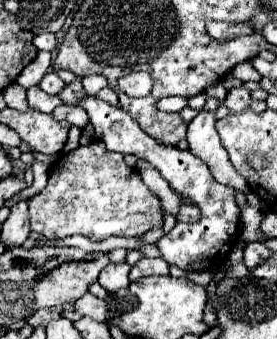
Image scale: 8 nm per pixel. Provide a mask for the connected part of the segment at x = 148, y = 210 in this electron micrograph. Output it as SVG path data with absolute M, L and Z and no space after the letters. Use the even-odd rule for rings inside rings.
M95 140L91 144L71 150L69 154L63 154L53 164L47 186L39 194L35 194L29 202L29 220L31 220L31 230L45 238L67 238L73 234L81 234L89 240L101 242L111 236L123 236L123 238L141 236L153 226L163 224L163 214L159 198L143 184L139 172L135 168L129 168L121 154L105 150L105 146L101 146L101 142ZM57 202L63 202L61 210L57 208Z

